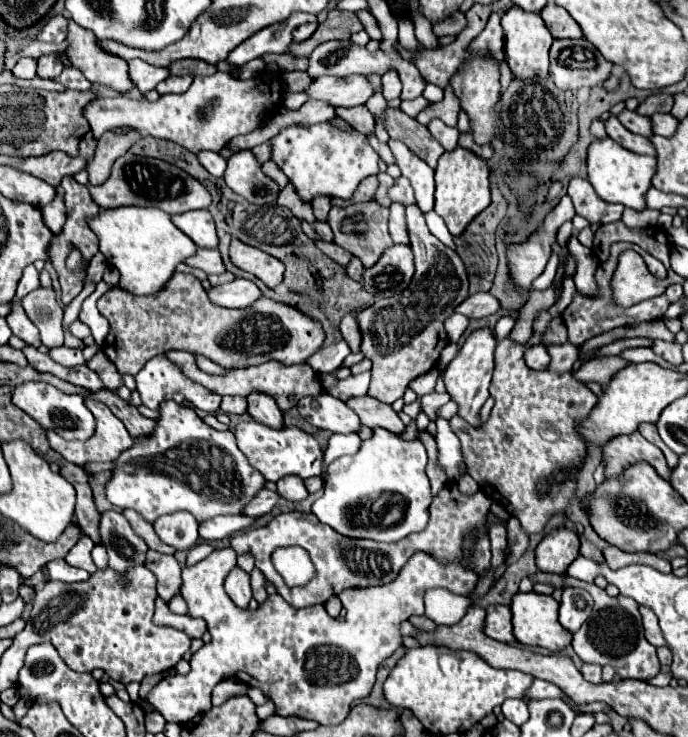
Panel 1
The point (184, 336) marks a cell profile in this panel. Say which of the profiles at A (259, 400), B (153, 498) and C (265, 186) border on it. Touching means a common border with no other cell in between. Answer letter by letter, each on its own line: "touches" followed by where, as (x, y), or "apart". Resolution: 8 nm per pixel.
A: apart
B: apart
C: apart

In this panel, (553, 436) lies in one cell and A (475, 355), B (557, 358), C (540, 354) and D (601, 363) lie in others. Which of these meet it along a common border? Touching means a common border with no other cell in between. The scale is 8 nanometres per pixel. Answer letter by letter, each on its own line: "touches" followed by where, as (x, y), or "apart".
A: touches (493, 369)
B: touches (558, 372)
C: touches (528, 366)
D: touches (577, 379)

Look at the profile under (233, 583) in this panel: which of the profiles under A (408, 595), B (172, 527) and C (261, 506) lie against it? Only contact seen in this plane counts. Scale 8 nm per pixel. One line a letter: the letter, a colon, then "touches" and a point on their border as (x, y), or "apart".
A: touches (227, 593)
B: apart
C: apart

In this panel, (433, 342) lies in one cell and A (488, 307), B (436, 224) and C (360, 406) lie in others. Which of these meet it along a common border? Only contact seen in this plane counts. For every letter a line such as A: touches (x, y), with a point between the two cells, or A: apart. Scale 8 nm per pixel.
A: touches (460, 302)
B: touches (436, 236)
C: touches (377, 399)

